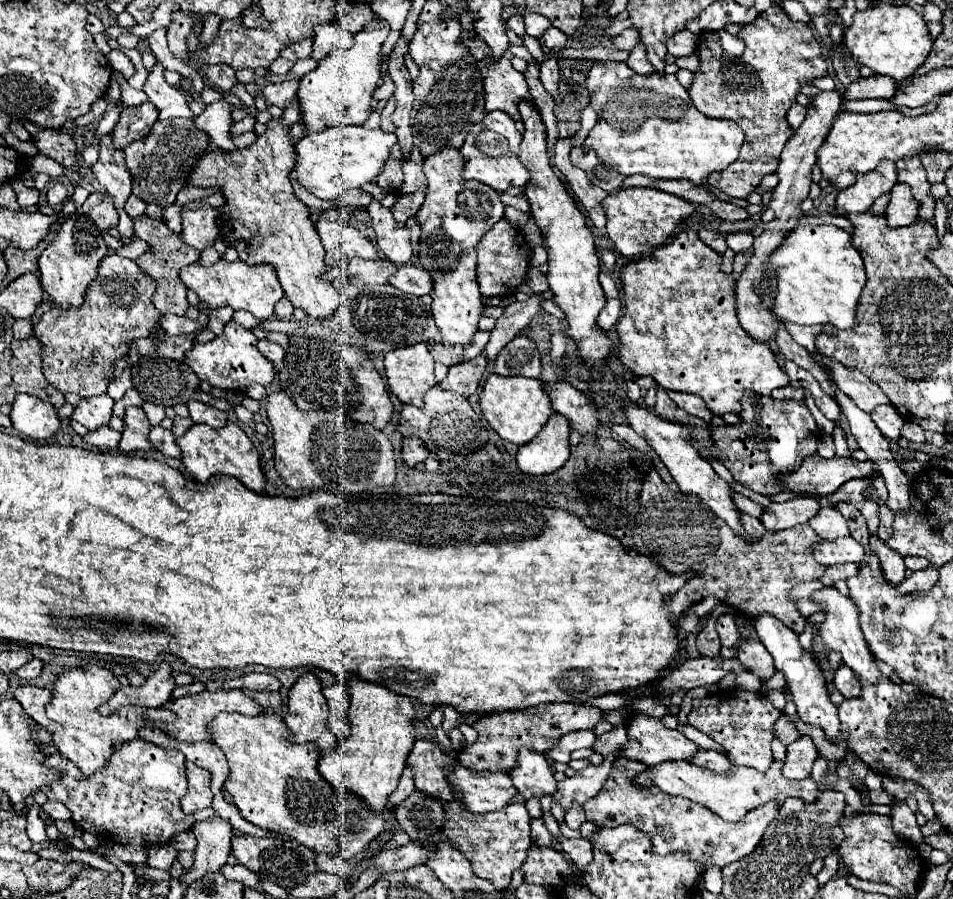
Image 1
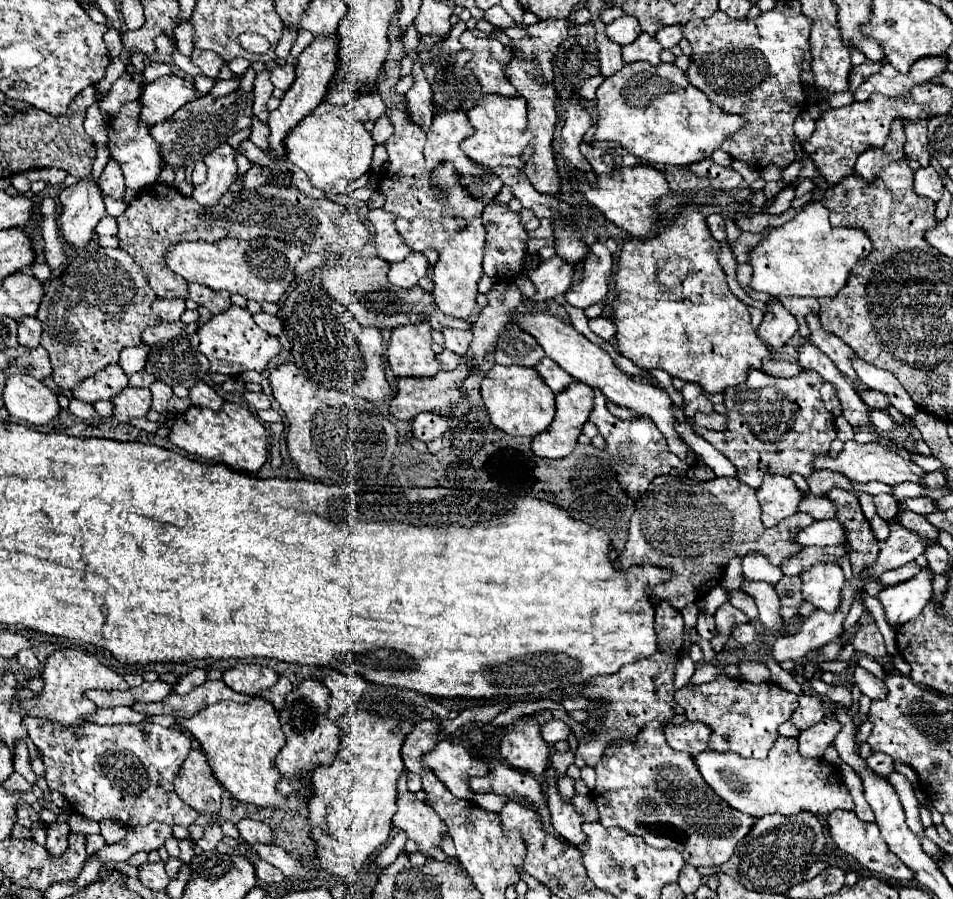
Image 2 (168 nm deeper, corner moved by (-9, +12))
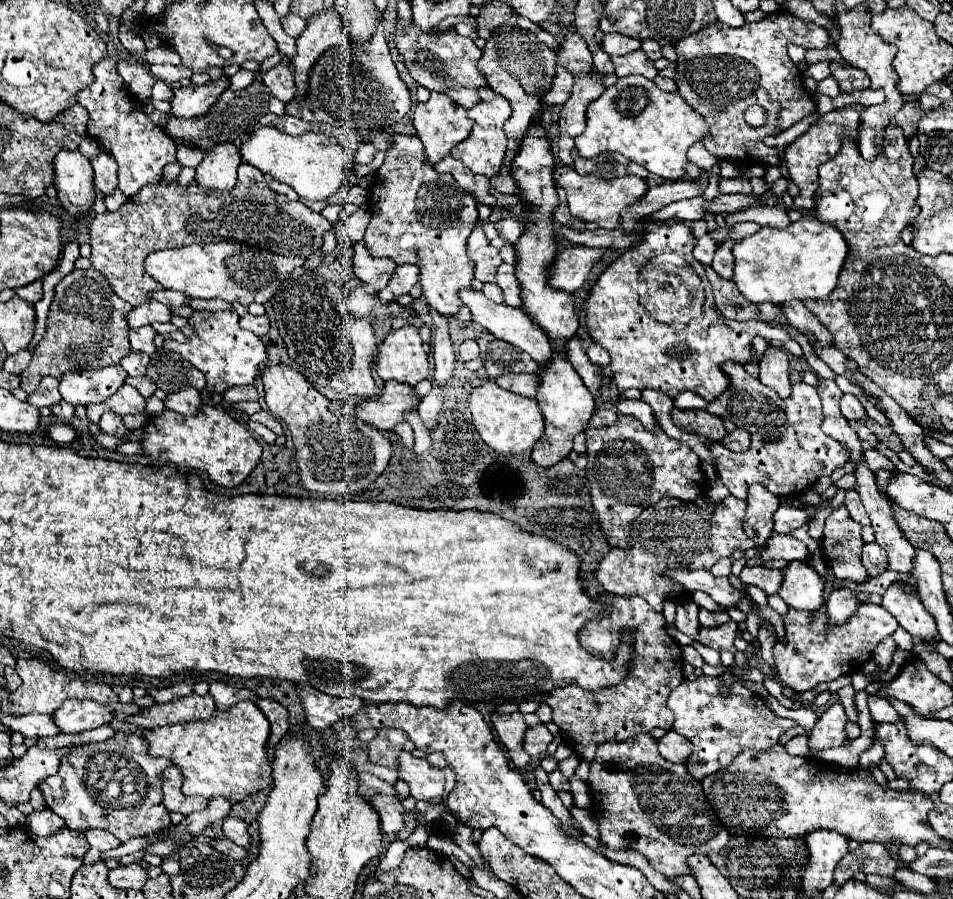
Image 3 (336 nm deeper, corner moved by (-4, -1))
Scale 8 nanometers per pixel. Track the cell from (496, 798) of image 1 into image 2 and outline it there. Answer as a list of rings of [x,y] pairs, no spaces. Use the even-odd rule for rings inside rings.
[[[442,740],[436,750],[424,756],[430,770],[444,782],[444,786],[456,796],[464,800],[472,800],[474,792],[470,792],[470,780],[474,776],[486,776],[488,764],[476,758],[466,746],[452,744],[450,740]]]

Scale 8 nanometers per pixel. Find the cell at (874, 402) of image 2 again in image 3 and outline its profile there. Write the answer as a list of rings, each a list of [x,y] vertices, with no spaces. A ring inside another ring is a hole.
[[[843,395],[841,397],[841,415],[847,419],[847,421],[859,421],[863,417],[867,417],[863,405],[857,401],[857,397],[853,395]]]

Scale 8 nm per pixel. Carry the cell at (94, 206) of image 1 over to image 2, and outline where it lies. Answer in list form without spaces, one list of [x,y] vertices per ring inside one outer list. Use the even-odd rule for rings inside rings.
[[[110,160],[98,180],[98,188],[102,190],[104,196],[112,196],[114,200],[122,200],[124,198],[124,176],[120,166]]]

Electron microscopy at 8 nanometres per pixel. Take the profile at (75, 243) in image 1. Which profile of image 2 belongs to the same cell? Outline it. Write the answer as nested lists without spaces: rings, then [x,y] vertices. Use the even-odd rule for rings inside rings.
[[[82,178],[78,180],[78,184],[74,186],[66,186],[60,192],[60,204],[62,204],[62,214],[60,214],[60,232],[62,232],[62,240],[68,246],[74,248],[86,248],[94,236],[96,236],[96,226],[98,222],[106,216],[106,208],[102,202],[102,192],[98,190],[96,184],[90,184],[90,178]]]

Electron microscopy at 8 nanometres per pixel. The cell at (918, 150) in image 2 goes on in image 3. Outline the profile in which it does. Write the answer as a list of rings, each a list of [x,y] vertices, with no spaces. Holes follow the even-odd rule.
[[[909,99],[901,111],[893,117],[891,125],[899,125],[905,133],[905,137],[909,139],[915,131],[917,131],[917,123],[919,123],[919,117],[921,117],[921,111],[919,111],[919,101],[917,99]]]

